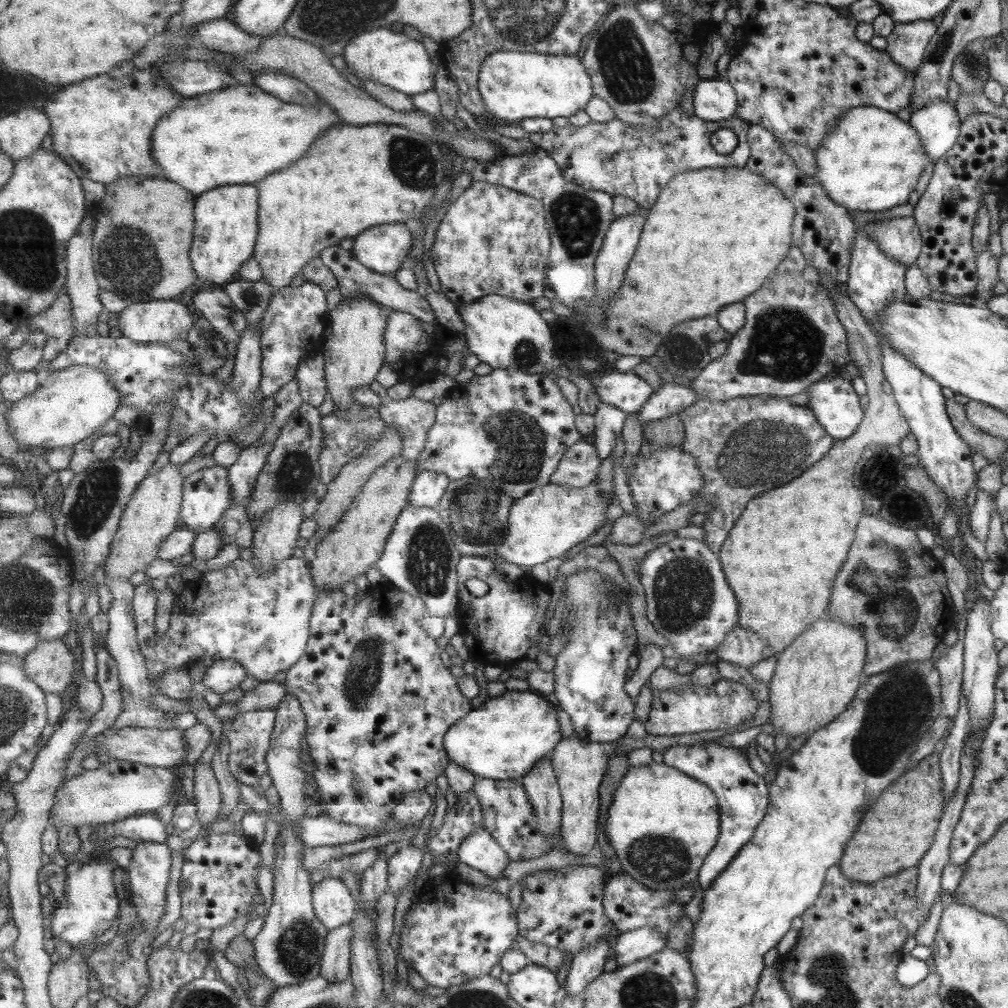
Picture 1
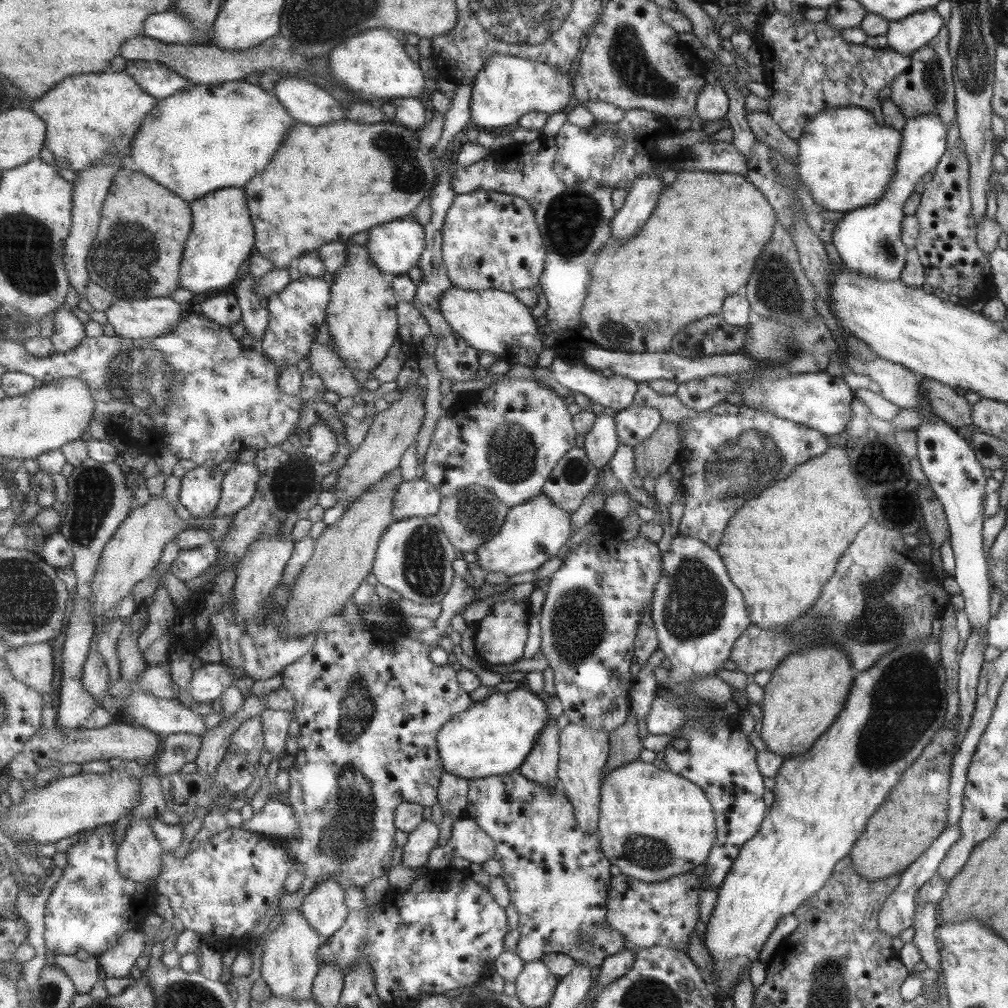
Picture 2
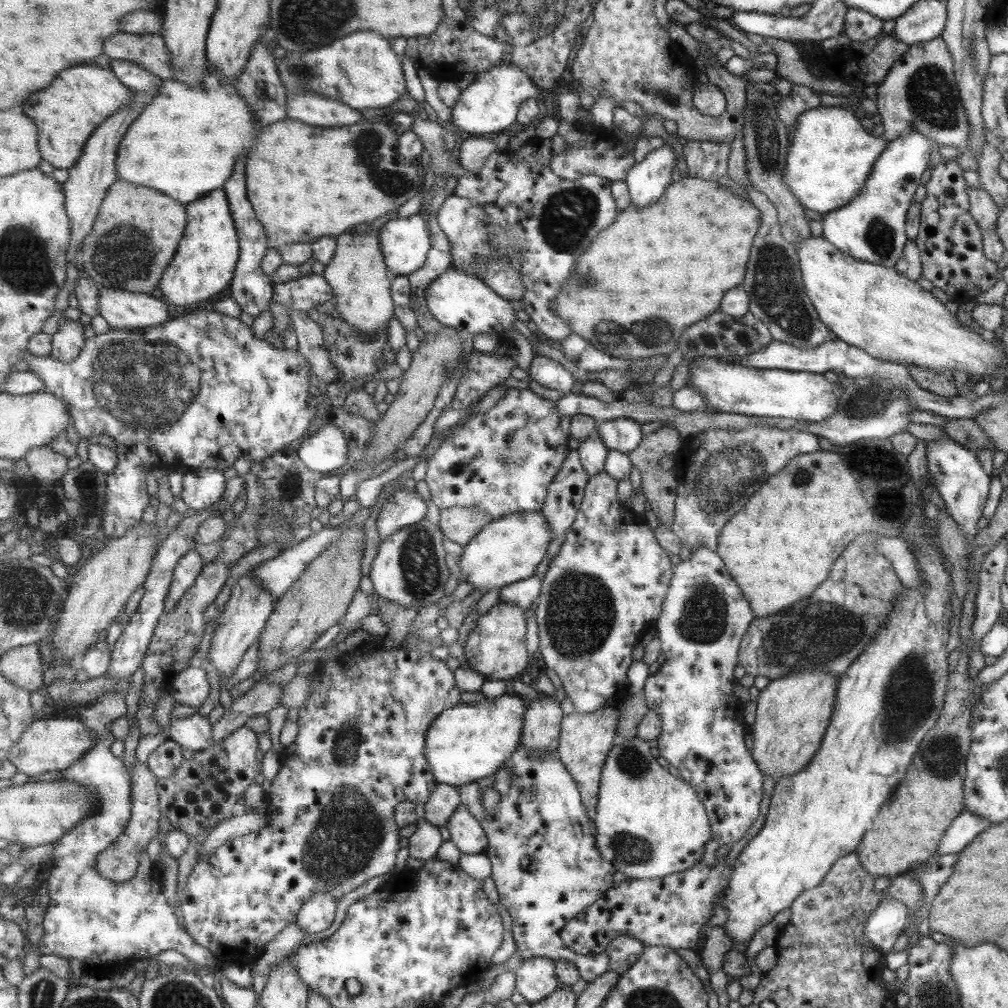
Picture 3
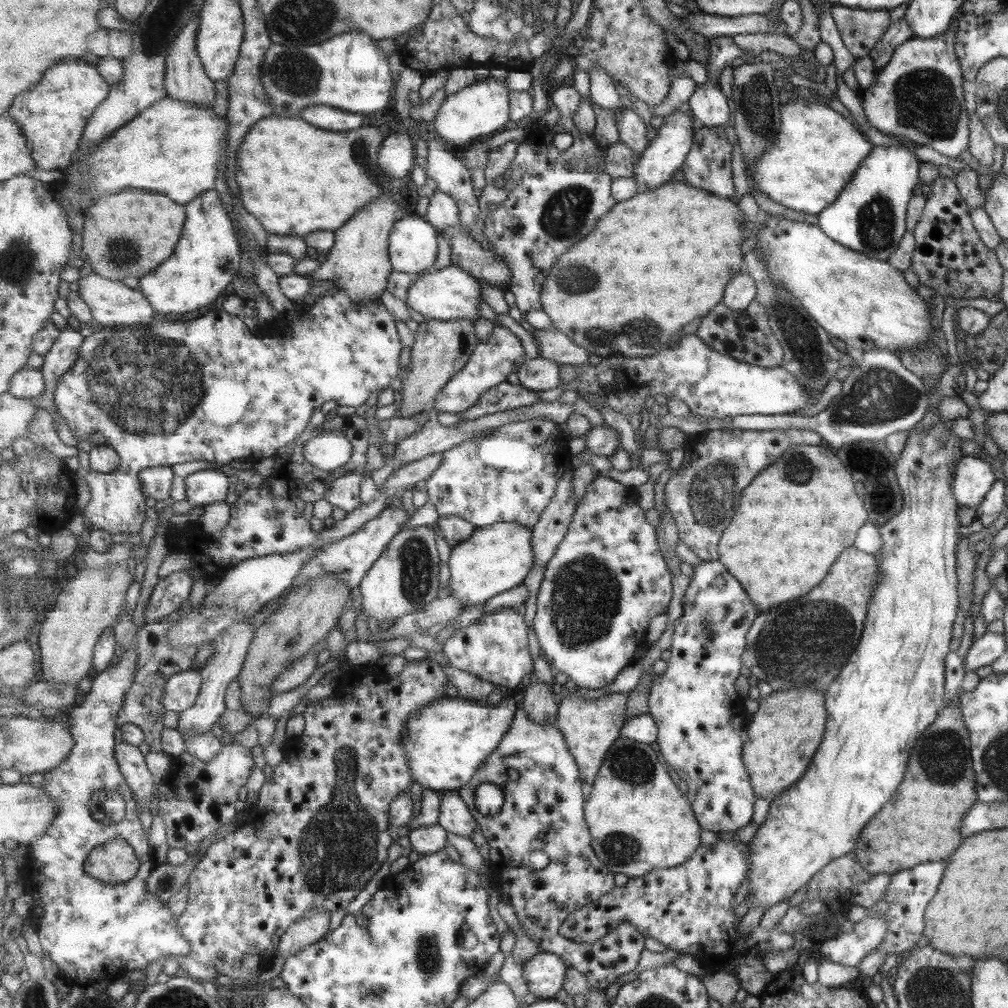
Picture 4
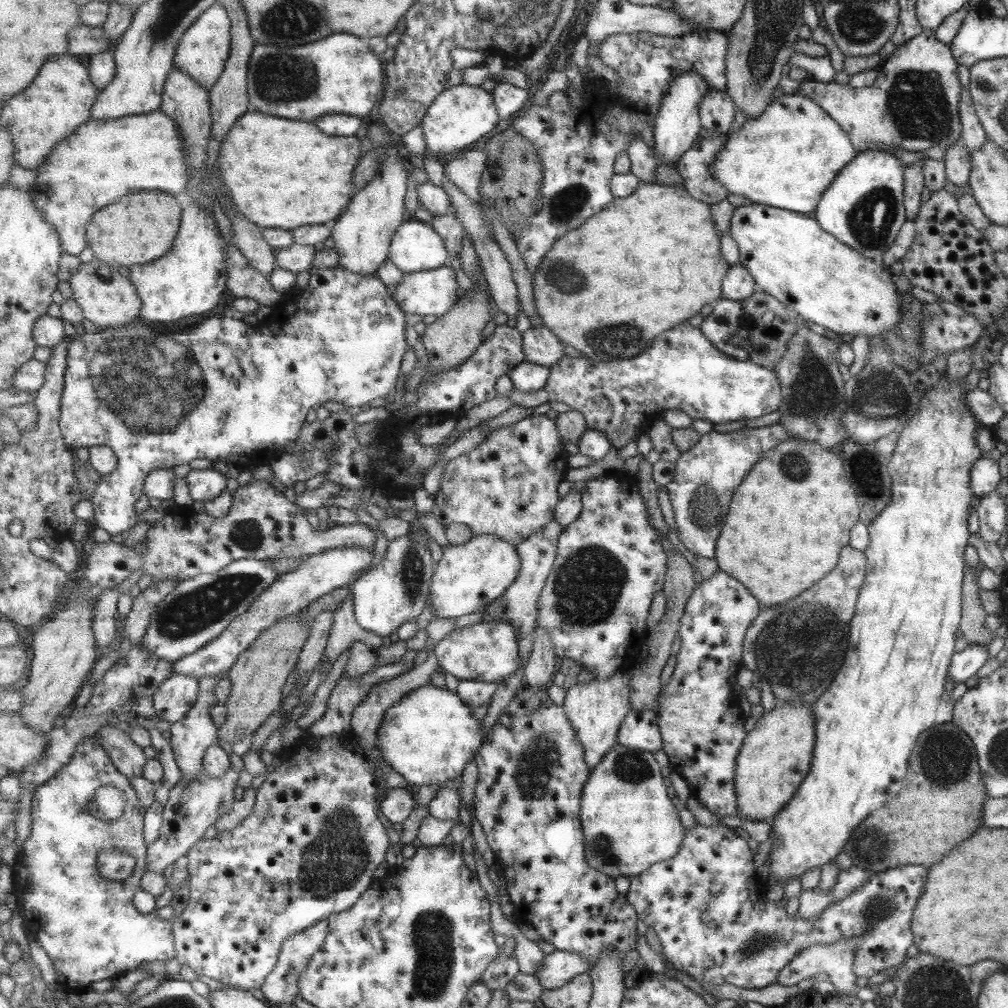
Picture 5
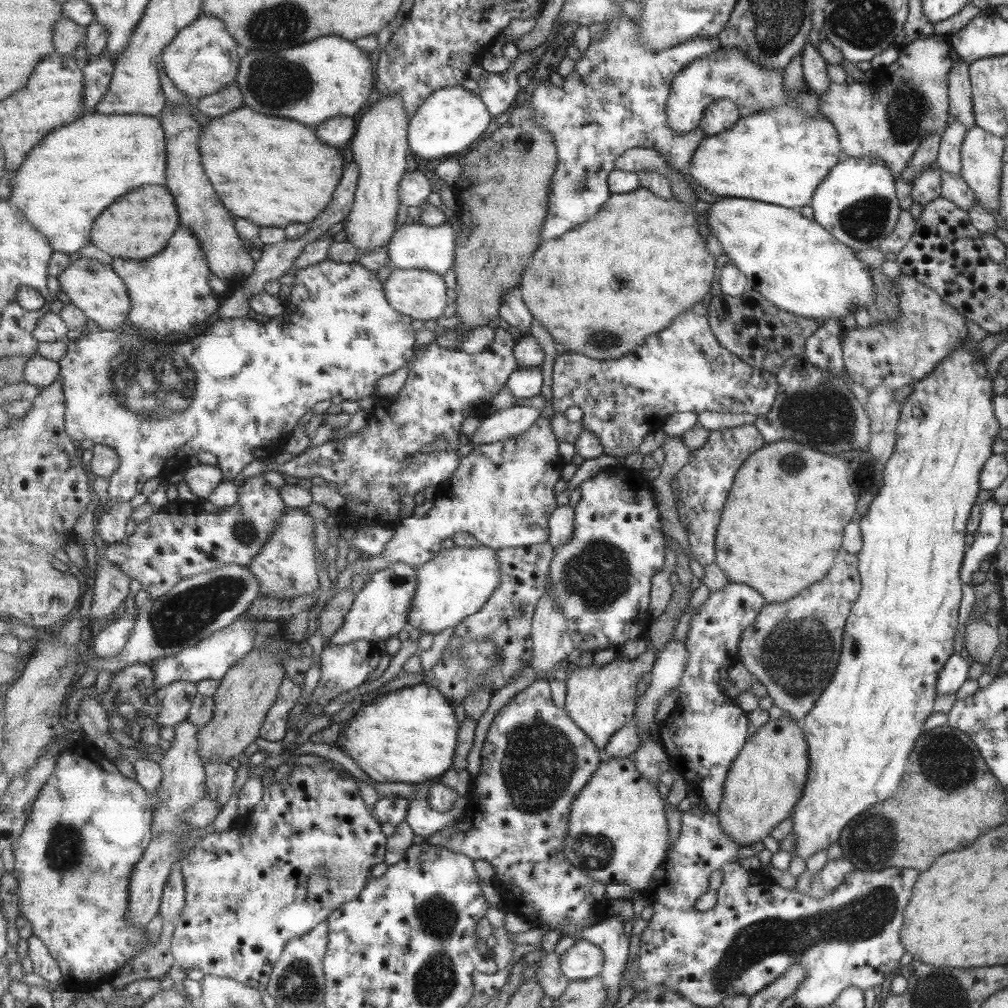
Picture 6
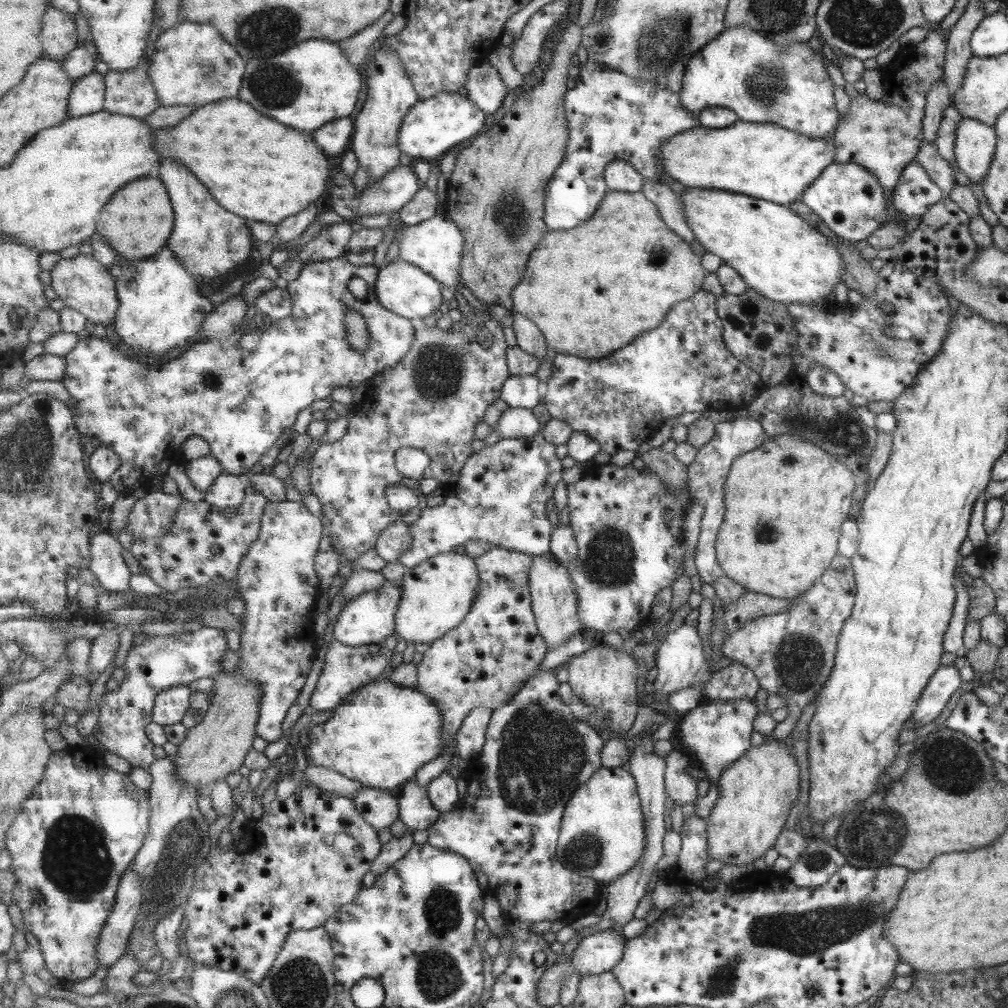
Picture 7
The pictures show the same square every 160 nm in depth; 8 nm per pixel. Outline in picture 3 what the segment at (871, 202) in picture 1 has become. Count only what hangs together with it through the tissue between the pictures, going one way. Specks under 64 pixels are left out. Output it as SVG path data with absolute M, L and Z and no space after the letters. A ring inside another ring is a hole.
M823 105L805 110L796 119L781 181L805 209L825 214L847 204L865 184L872 162L884 152L888 142L878 130L865 130L858 119L848 107Z

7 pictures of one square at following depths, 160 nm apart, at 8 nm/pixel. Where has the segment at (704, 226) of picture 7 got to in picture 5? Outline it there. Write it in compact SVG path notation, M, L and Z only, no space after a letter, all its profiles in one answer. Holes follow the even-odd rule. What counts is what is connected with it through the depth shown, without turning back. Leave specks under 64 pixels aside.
M751 202L732 208L729 236L739 245L740 263L753 275L757 289L772 295L783 306L791 305L793 312L799 314L803 320L819 324L839 336L855 336L863 332L869 338L896 325L900 302L895 296L893 284L889 282L890 274L879 264L875 264L875 260L871 262L869 258L859 256L860 252L837 242L815 220L803 218L801 213Z

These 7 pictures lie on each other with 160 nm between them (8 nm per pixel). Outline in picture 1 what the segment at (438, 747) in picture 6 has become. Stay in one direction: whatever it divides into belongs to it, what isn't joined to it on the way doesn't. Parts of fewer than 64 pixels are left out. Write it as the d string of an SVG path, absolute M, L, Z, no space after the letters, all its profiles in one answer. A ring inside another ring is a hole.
M532 689L507 690L497 697L487 697L480 708L473 709L445 735L448 756L479 778L521 781L536 762L551 757L564 738L557 720L561 714L558 708L552 697L543 696Z

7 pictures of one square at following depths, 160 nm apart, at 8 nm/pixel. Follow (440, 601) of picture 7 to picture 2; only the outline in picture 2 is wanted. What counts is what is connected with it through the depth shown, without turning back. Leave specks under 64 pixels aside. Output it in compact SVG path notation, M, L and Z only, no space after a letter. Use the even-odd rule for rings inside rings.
M542 494L509 509L501 532L476 550L476 562L487 573L502 572L508 577L539 570L563 548L572 535L572 528L572 514Z

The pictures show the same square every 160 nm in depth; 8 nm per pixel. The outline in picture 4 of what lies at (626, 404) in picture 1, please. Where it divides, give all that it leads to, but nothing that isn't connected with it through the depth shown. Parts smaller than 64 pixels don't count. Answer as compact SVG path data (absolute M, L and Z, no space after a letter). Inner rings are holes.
M541 356L528 359L517 375L520 385L533 392L555 389L563 382L559 364Z

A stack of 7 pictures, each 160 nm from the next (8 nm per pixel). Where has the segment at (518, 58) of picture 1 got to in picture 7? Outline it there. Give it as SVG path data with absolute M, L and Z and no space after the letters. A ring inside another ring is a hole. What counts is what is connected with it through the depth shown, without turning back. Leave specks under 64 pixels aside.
M455 91L441 92L433 98L420 101L405 116L399 134L401 153L408 154L413 161L437 158L445 152L455 150L455 146L467 142L469 138L475 137L483 128L485 118L487 115L475 106L467 95L458 95Z

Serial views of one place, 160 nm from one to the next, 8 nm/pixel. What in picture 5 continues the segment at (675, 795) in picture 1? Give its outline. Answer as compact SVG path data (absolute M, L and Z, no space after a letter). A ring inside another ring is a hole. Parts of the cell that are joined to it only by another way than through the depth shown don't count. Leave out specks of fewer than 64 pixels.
M617 743L592 770L581 801L580 821L584 826L589 866L614 879L619 876L630 879L645 873L659 862L671 860L680 851L686 833L675 803L676 799L669 798L667 794L661 766L657 764L653 752Z

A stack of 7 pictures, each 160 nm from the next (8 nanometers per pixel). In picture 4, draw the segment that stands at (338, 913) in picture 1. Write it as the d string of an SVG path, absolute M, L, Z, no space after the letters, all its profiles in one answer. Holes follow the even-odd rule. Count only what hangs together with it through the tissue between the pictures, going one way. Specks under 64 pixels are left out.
M314 910L299 922L296 922L281 937L280 954L285 958L299 954L305 948L323 939L331 928L331 916L328 910Z

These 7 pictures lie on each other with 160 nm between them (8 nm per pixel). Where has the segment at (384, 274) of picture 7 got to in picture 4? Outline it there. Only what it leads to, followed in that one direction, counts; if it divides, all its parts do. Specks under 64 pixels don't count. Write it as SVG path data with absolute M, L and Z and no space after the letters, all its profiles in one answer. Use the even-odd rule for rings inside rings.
M450 264L438 271L423 273L408 290L408 305L419 312L426 320L435 319L447 322L448 320L473 319L475 322L480 316L481 286L479 281L460 266Z

